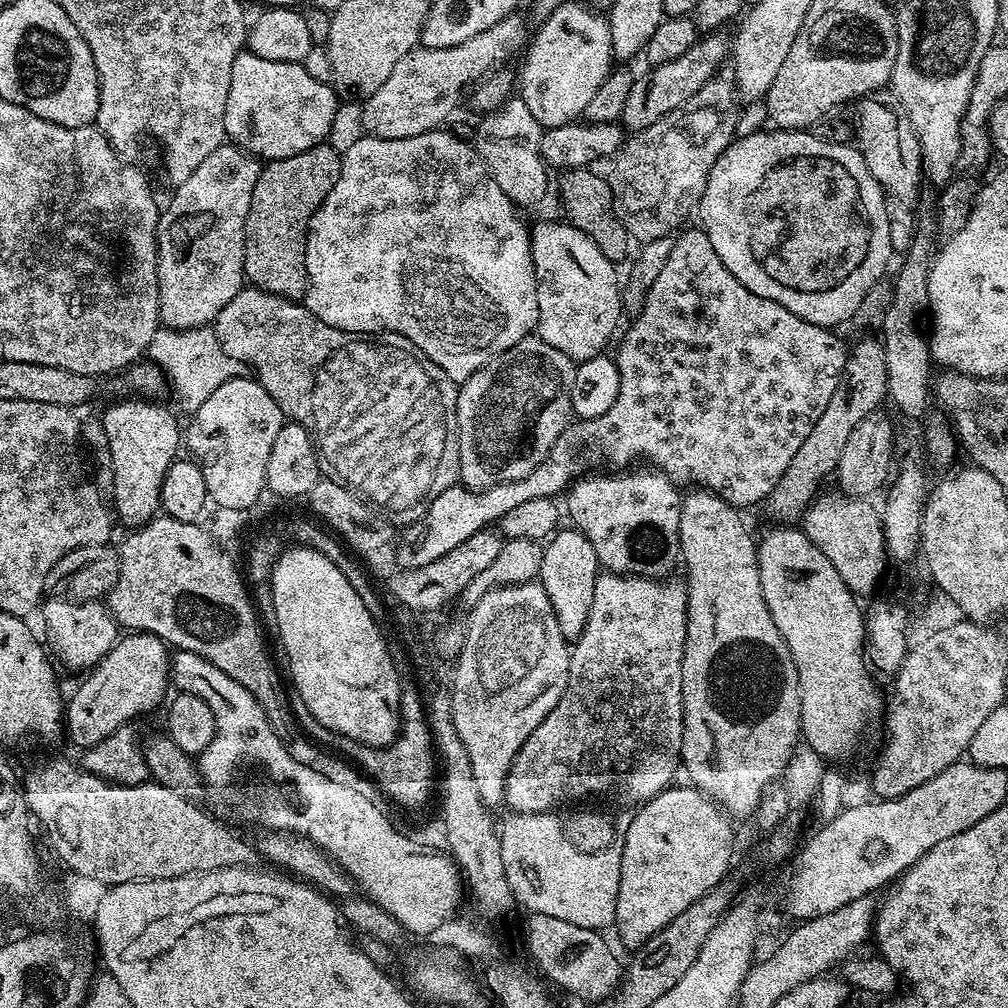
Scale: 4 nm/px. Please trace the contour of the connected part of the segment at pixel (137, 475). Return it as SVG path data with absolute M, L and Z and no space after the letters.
M120 398L112 403L116 404L110 405L102 415L112 459L110 500L118 520L120 515L121 522L135 530L160 512L166 470L170 470L179 453L176 451L182 448L182 424L176 421L175 411L172 413L166 405L156 404L160 402L152 398Z

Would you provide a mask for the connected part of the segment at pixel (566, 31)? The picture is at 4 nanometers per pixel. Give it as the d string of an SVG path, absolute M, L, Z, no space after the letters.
M561 2L539 27L523 53L524 69L521 70L520 76L518 72L518 98L526 102L526 107L530 114L534 114L541 129L546 129L571 124L583 117L590 98L594 98L598 86L602 86L608 73L613 71L614 57L607 15L599 16L594 9L587 8L584 4Z

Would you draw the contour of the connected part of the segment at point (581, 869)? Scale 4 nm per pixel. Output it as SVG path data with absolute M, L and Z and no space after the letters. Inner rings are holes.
M518 812L499 829L502 846L502 862L506 866L506 878L512 887L513 897L525 904L528 912L550 914L550 918L562 918L562 922L574 922L574 926L586 926L604 930L616 919L616 899L620 881L620 853L616 850L583 852L570 841L563 823L555 820L552 812Z

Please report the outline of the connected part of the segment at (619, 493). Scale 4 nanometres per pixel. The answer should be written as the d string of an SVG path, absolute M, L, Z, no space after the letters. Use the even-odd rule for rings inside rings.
M636 470L608 474L612 476L588 474L577 479L566 492L567 519L569 516L575 528L590 538L601 569L649 578L671 577L681 563L681 489L662 472L632 471Z

